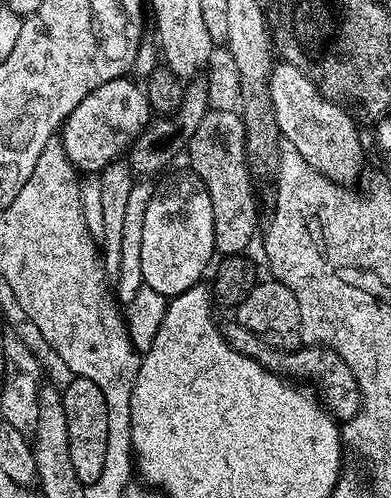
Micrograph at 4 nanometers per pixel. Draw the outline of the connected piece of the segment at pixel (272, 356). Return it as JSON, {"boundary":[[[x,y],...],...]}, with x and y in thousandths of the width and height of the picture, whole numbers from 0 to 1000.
{"boundary":[[[586,645],[581,653],[573,651],[570,671],[581,693],[591,693],[591,701],[621,709],[621,717],[642,717],[693,749],[742,765],[793,761],[811,775],[806,785],[831,823],[854,841],[880,845],[908,837],[923,827],[918,765],[908,765],[908,749],[898,749],[898,739],[887,735],[887,725],[877,725],[877,717],[867,717],[867,709],[857,709],[857,701],[818,693],[772,693],[737,705],[685,689],[673,677],[662,677],[662,669],[642,669],[642,661],[632,661],[601,645]]]}

